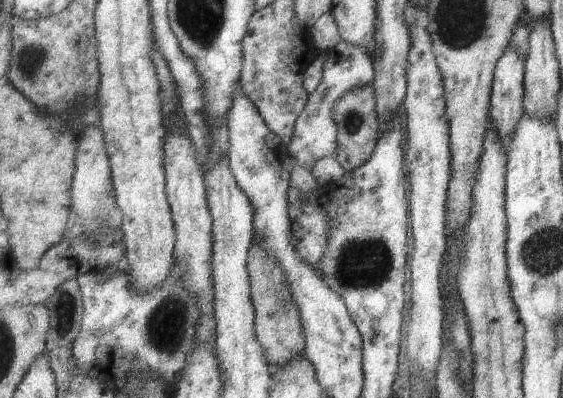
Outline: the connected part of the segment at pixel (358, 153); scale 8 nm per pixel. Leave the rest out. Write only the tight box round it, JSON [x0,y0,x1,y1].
[332,86,381,172]

